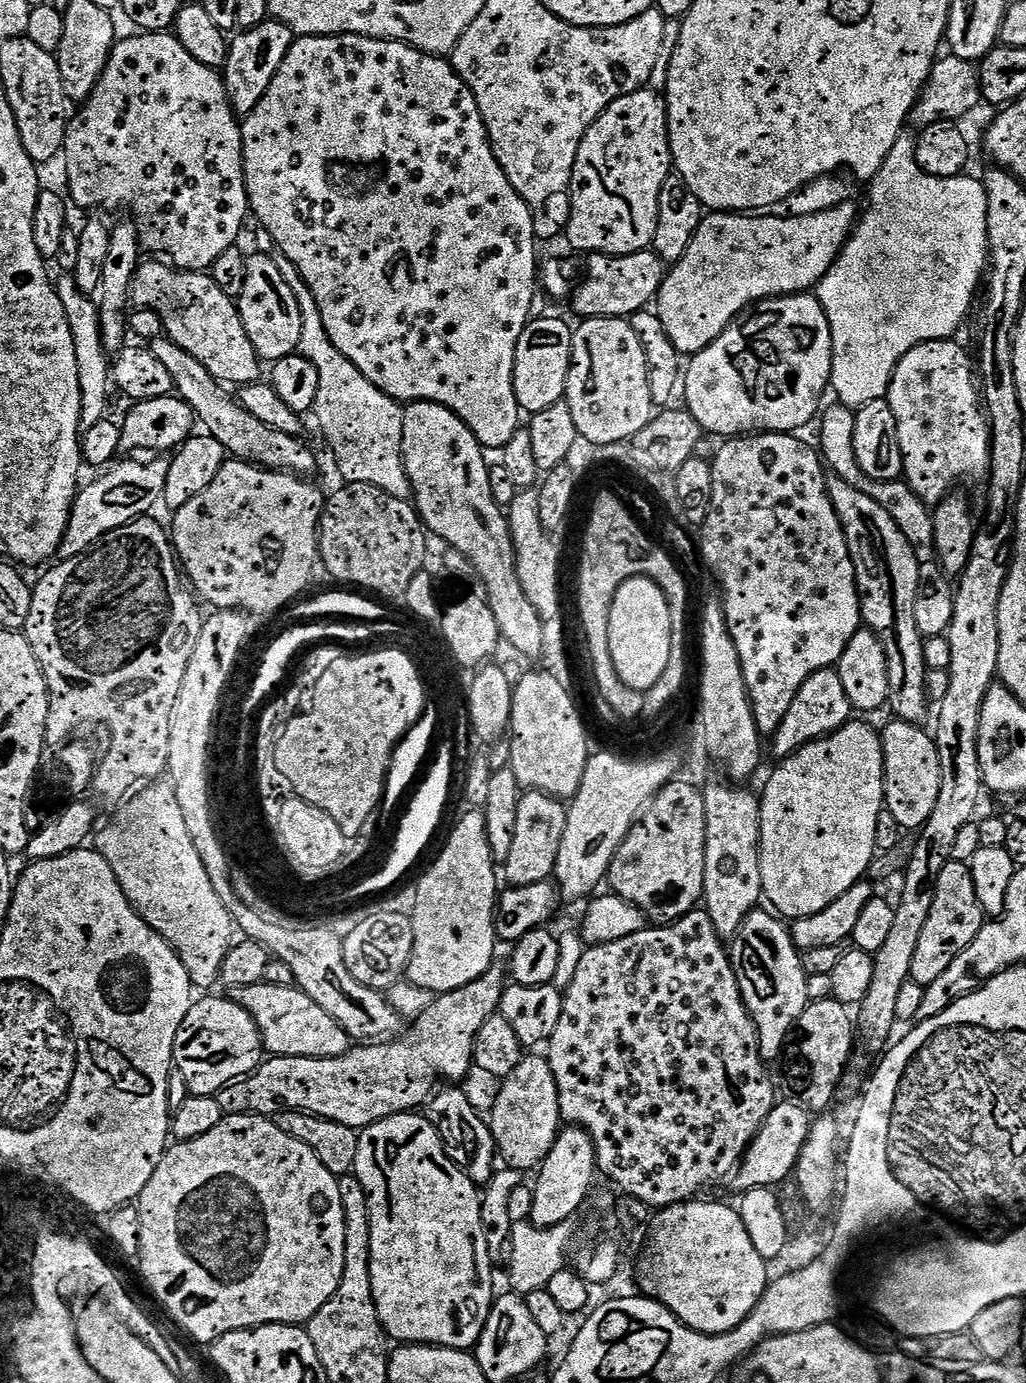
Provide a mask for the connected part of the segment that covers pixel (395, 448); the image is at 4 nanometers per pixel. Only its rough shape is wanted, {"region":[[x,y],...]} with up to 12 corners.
{"region":[[346,359],[314,405],[348,484],[413,491],[404,408]]}

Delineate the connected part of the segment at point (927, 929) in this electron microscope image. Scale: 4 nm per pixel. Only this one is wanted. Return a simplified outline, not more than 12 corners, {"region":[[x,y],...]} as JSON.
{"region":[[949,859],[914,950],[930,986],[986,923],[976,876]]}

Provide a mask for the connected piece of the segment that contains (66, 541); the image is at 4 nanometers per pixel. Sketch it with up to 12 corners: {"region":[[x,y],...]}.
{"region":[[164,462],[111,465],[77,493],[57,551],[81,556],[161,503]]}

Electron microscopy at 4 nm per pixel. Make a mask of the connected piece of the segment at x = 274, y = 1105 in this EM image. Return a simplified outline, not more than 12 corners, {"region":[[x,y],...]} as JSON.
{"region":[[506,982],[445,992],[393,1044],[276,1054],[218,1094],[230,1116],[289,1108],[347,1128],[416,1110],[464,1076]]}

